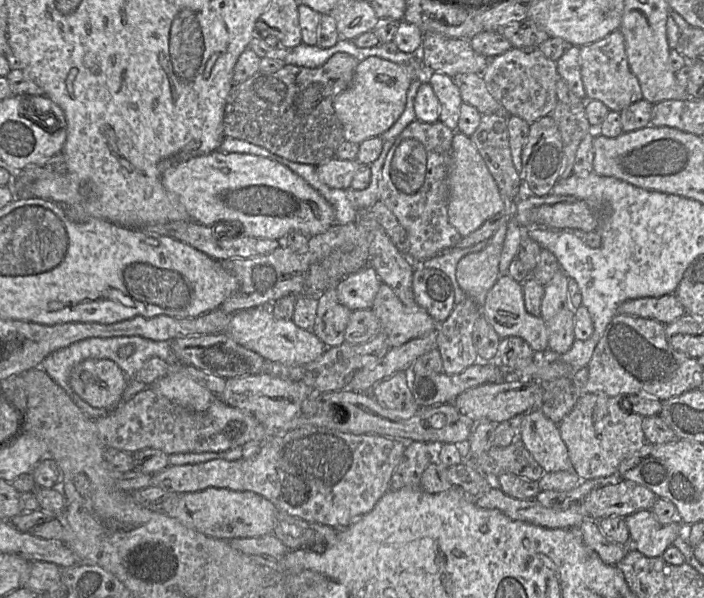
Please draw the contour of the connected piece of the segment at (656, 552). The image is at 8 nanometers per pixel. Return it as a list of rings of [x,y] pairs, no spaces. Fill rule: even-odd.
[[[642,510],[625,517],[626,525],[630,533],[629,548],[639,550],[647,557],[662,556],[667,548],[673,546],[673,542],[684,535],[686,526],[681,521],[670,524],[661,523],[652,510]]]

